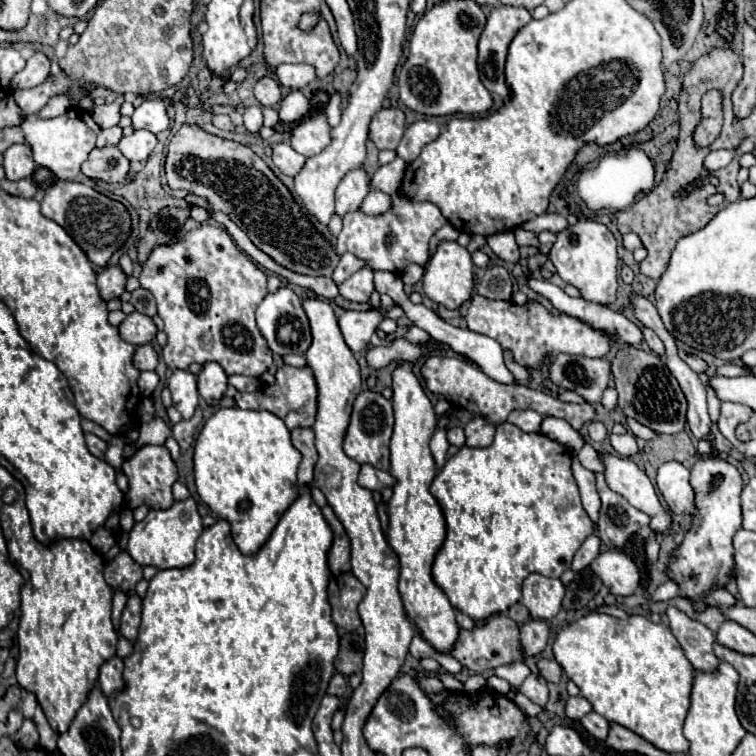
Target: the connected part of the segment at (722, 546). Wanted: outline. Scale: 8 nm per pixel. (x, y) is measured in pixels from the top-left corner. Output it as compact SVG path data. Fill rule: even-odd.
M719 456L699 458L691 468L691 486L695 490L697 514L693 526L687 532L683 544L677 548L671 560L671 578L679 582L681 592L695 602L695 610L705 608L703 594L715 584L725 584L727 574L733 572L733 534L741 528L741 506L739 496L743 480L739 470Z

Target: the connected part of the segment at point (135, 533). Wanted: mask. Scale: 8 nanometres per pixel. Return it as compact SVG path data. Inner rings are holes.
M193 498L175 502L169 510L149 510L143 522L137 522L129 534L127 552L141 566L155 566L159 570L167 568L187 568L195 560L195 542L203 532L203 522L197 512Z

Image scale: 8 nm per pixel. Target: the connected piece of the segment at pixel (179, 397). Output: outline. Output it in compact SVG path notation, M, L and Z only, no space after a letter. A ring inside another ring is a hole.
M173 370L167 382L171 396L173 396L173 406L181 412L185 420L189 420L199 404L199 392L197 392L197 380L189 370Z

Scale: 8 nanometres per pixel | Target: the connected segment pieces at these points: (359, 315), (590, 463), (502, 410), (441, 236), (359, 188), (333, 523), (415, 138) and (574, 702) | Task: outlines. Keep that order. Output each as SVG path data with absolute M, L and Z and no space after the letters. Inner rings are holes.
M375 308L369 312L347 310L339 316L339 326L341 326L347 346L353 352L363 352L363 350L367 350L373 332L377 330L377 326L383 320L385 320L385 312L381 308Z
M585 444L585 446L579 450L577 458L579 458L579 462L581 462L587 470L605 474L605 468L603 468L603 464L601 464L601 460L599 460L599 454L597 454L589 444Z
M429 356L423 364L423 378L427 388L437 394L437 396L445 396L449 400L451 406L455 408L463 408L467 412L473 414L481 414L487 420L491 420L493 424L503 424L509 416L511 410L537 410L543 416L553 416L553 418L561 418L567 420L575 430L581 430L583 424L591 422L595 416L595 410L591 408L591 404L583 402L583 404L565 404L549 394L543 394L539 390L527 388L527 386L519 386L519 384L499 384L495 380L491 380L489 376L485 376L479 368L475 368L473 364L469 364L467 360L455 358L455 356Z
M447 222L447 224L431 238L431 254L435 252L435 248L437 248L439 242L443 242L443 240L457 240L457 236L459 236L459 232Z
M355 168L347 172L347 176L337 186L335 194L335 212L339 216L345 216L347 212L359 210L365 196L371 190L371 178L363 168Z
M329 506L323 508L323 516L335 534L333 546L329 550L329 568L335 576L339 576L343 572L349 572L349 538L347 538L343 524L339 522L339 518Z
M419 120L407 126L401 144L397 146L397 156L401 156L407 164L413 162L421 150L439 136L439 126L433 120Z
M575 696L575 698L569 698L565 702L565 712L571 720L581 720L591 710L593 710L593 706L583 696Z

